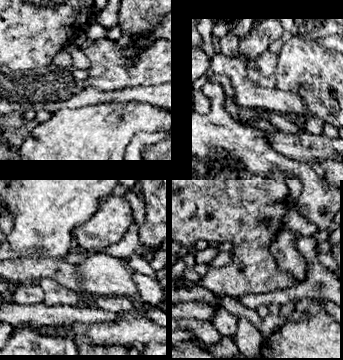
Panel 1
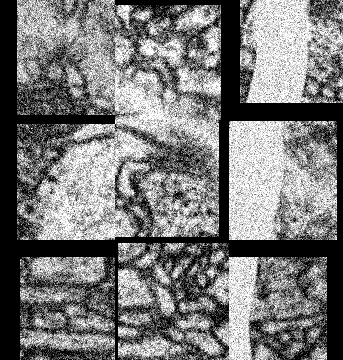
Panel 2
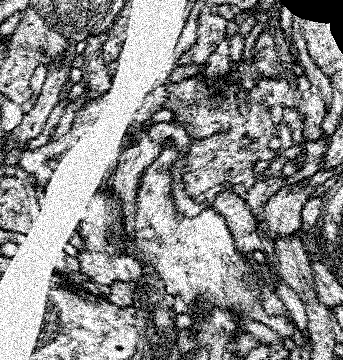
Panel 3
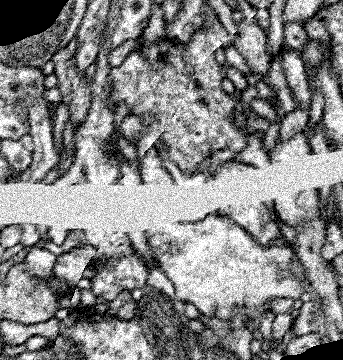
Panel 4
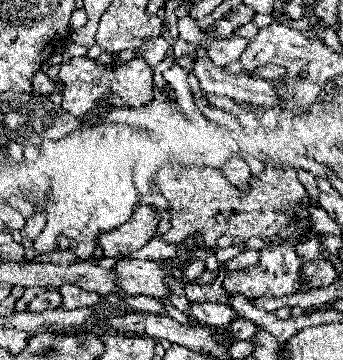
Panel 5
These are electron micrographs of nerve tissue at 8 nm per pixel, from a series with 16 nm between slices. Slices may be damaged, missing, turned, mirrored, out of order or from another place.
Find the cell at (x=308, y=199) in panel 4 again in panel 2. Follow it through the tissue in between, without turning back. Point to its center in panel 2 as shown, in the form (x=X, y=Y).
(x=123, y=288)

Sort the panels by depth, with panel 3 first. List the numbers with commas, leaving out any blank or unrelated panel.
3, 5, 4, 1, 2

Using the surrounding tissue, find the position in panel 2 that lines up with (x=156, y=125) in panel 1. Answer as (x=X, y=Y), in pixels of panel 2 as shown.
(x=144, y=153)

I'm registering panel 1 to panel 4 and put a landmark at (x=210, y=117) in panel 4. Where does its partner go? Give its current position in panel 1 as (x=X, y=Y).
(x=178, y=218)

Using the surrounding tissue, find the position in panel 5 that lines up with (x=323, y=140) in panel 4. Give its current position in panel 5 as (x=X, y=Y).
(x=149, y=308)

